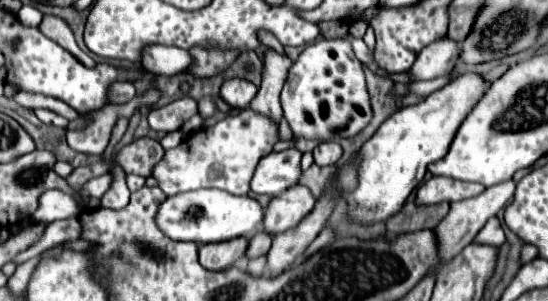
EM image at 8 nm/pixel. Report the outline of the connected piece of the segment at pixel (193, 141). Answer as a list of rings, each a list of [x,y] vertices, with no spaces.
[[[248,109],[184,135],[182,143],[174,149],[168,149],[162,161],[154,165],[152,177],[168,197],[202,187],[216,187],[232,195],[248,195],[254,167],[274,149],[278,141],[278,125],[274,125],[270,117],[262,117],[260,113]]]

